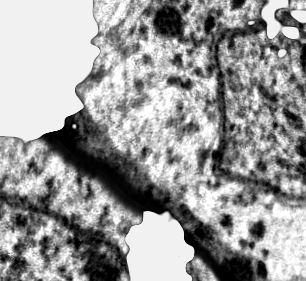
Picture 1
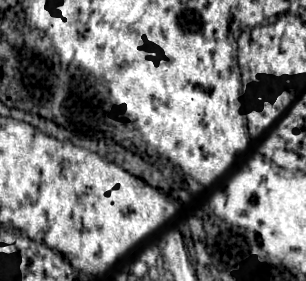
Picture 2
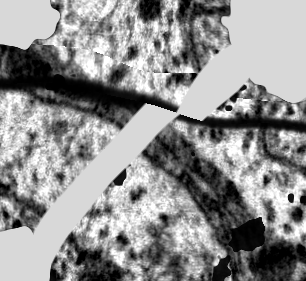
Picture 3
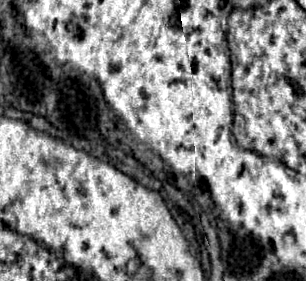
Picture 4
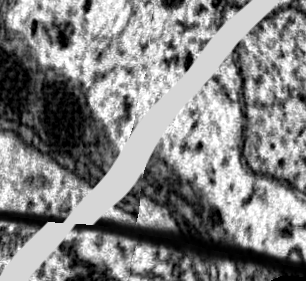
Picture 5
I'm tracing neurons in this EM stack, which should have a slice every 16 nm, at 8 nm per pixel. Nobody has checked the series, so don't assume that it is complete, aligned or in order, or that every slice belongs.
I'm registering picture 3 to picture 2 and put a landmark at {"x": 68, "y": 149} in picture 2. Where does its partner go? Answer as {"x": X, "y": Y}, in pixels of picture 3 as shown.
{"x": 66, "y": 112}

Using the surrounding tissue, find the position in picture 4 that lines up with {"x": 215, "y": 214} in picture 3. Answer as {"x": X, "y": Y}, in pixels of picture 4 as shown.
{"x": 189, "y": 228}

